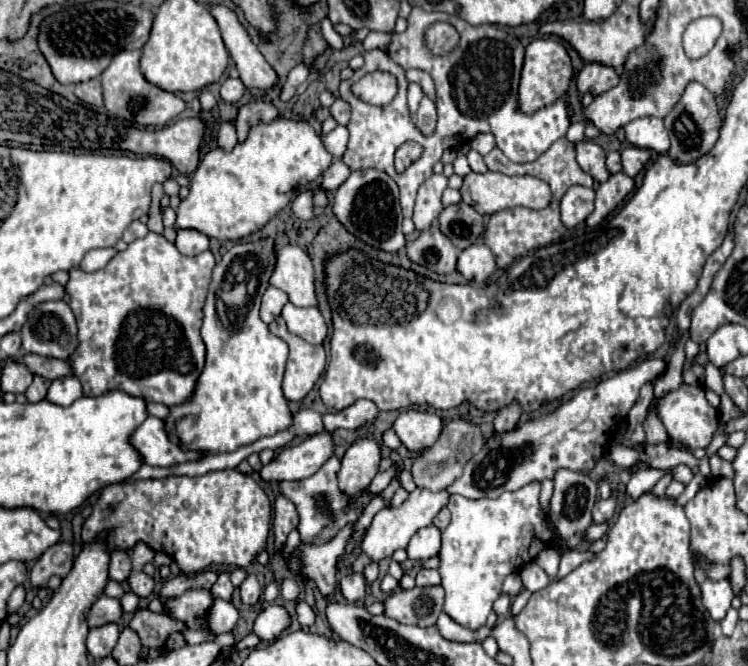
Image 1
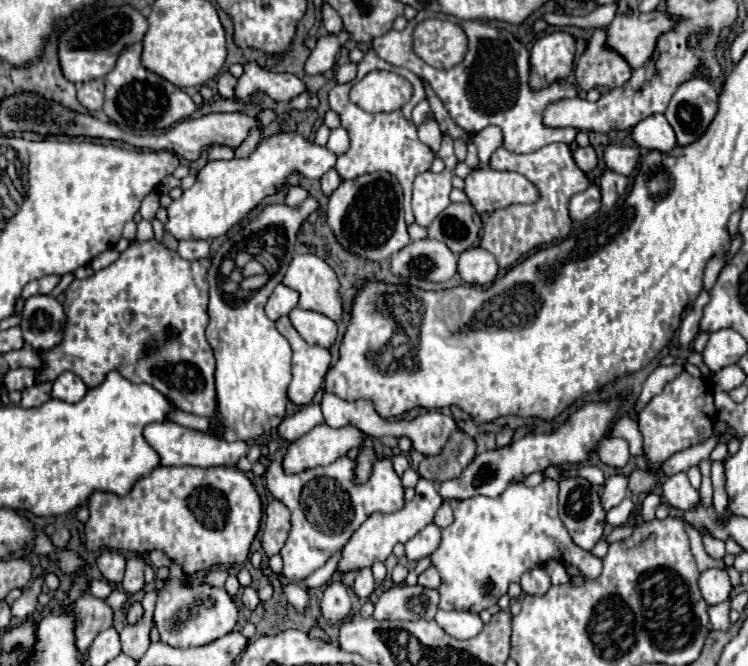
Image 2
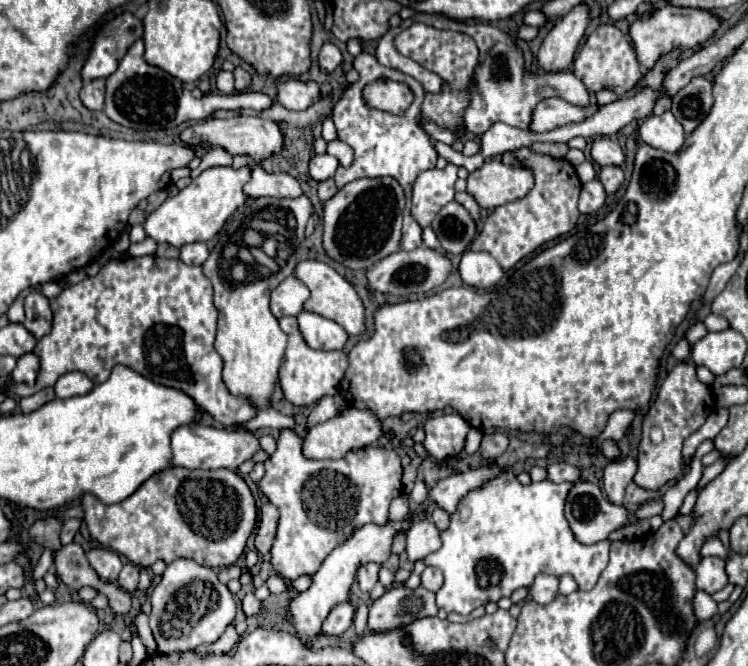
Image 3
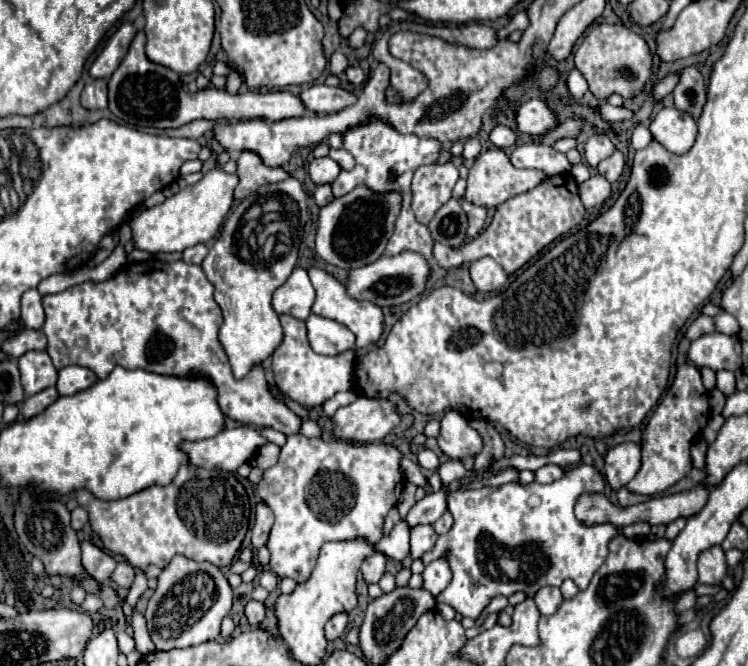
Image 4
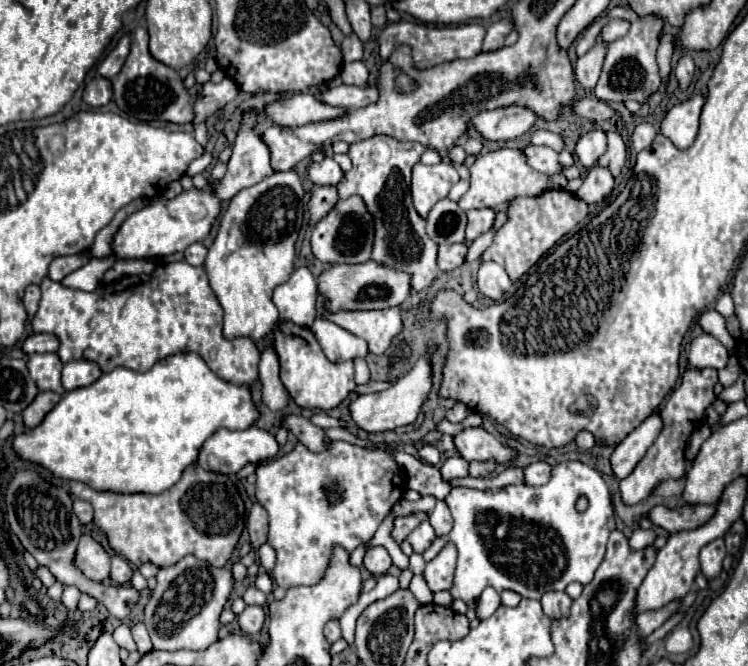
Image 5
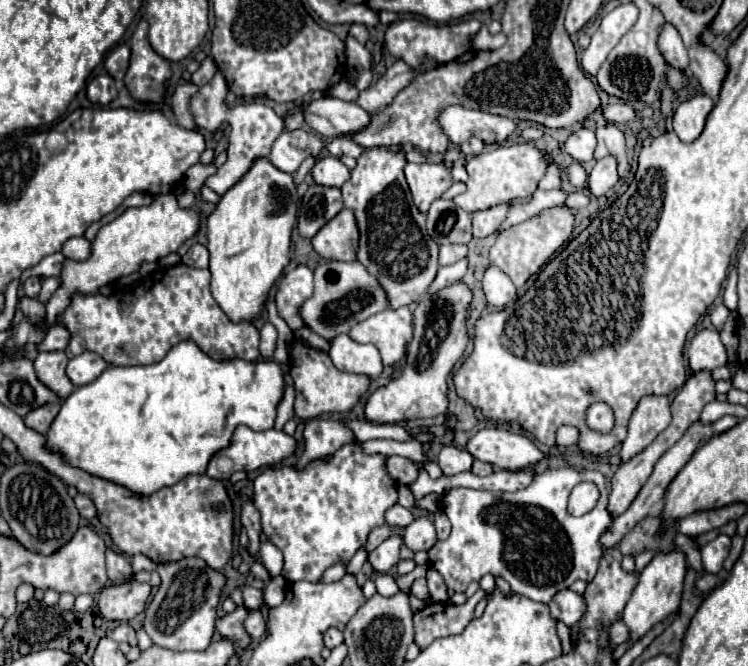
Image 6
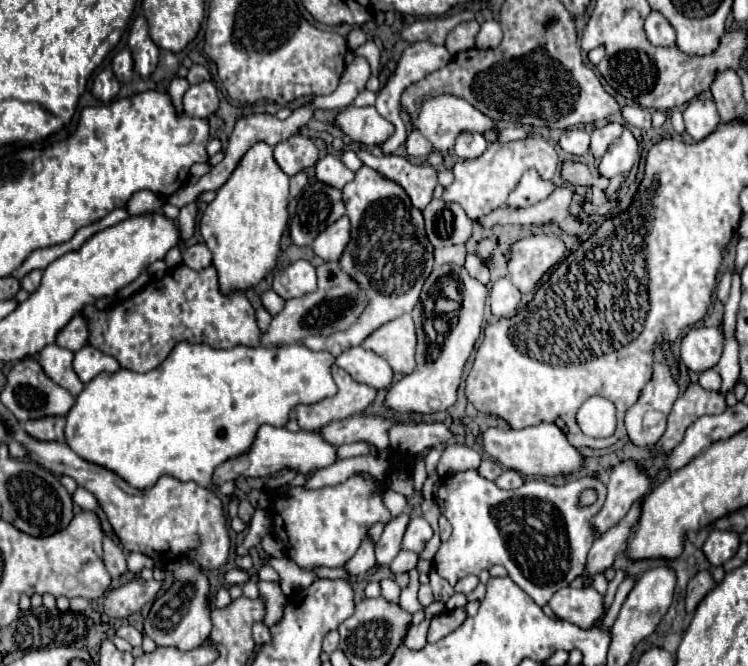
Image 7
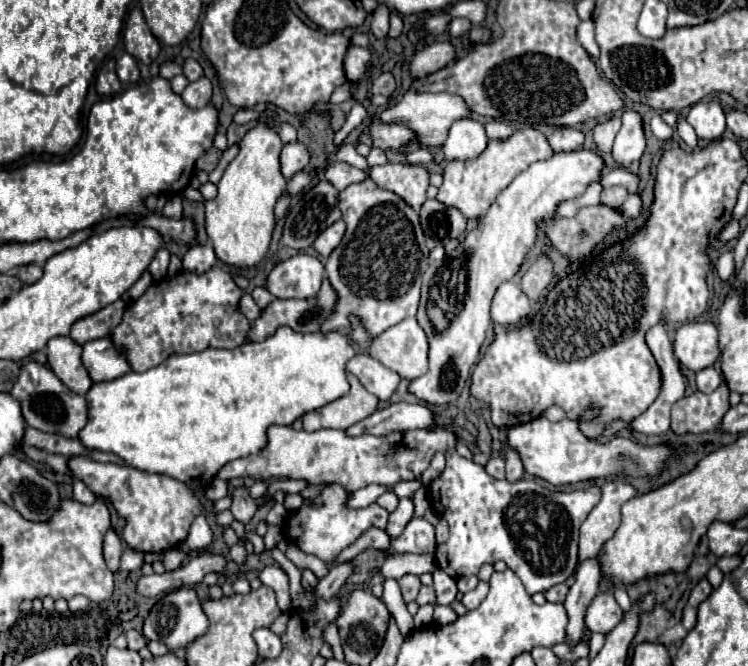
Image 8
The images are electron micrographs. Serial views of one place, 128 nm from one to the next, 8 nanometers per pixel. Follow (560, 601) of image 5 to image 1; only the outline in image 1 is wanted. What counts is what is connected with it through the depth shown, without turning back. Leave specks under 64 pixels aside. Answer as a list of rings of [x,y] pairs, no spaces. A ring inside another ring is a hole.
[[[536,562],[524,564],[522,570],[520,570],[520,576],[522,576],[524,588],[530,590],[530,592],[538,592],[538,590],[542,590],[550,584],[550,578],[546,576],[546,572]]]

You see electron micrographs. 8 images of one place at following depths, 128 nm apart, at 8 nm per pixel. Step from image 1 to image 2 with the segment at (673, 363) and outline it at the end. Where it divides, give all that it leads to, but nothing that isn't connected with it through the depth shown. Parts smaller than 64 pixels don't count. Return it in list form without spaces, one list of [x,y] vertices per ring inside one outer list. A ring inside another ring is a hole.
[[[702,290],[702,294],[694,302],[694,310],[690,310],[684,316],[684,320],[680,324],[680,344],[682,346],[690,346],[692,340],[696,338],[696,334],[698,334],[698,320],[702,318],[702,308],[706,306],[706,300],[710,300],[708,290]]]

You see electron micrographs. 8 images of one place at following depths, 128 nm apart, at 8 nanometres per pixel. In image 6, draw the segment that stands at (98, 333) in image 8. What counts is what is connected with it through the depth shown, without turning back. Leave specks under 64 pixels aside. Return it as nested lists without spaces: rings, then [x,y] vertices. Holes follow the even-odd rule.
[[[52,326],[48,332],[46,332],[46,336],[44,336],[44,340],[36,346],[40,352],[42,350],[46,350],[46,352],[54,352],[54,350],[64,350],[66,348],[66,344],[68,344],[68,340],[70,340],[70,334],[66,332],[66,328],[62,328],[62,326]]]

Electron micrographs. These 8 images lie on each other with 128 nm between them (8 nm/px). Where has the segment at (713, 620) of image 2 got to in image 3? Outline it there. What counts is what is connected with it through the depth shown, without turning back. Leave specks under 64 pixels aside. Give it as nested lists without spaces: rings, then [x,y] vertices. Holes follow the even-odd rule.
[[[696,592],[694,610],[696,610],[698,620],[704,622],[704,620],[710,620],[710,618],[718,612],[718,606],[716,606],[716,602],[712,600],[710,594],[706,594],[706,592]]]

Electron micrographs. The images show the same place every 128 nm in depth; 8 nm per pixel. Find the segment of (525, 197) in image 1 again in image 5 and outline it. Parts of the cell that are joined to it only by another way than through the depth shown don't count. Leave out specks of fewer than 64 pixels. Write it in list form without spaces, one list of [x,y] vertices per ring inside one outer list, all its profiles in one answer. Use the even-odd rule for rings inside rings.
[[[498,148],[494,152],[480,154],[476,162],[470,166],[470,190],[460,198],[458,206],[462,210],[472,208],[496,208],[508,204],[516,196],[538,196],[548,188],[548,176],[530,168],[526,164],[526,156],[522,150]]]

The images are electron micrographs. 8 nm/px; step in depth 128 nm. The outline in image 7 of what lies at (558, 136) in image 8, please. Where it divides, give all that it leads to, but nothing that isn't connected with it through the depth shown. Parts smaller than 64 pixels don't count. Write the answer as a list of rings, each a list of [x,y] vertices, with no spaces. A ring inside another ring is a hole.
[[[572,128],[572,130],[566,130],[562,134],[558,144],[562,146],[562,150],[566,154],[584,156],[588,152],[588,148],[590,148],[590,134],[586,130],[582,130],[582,128]]]

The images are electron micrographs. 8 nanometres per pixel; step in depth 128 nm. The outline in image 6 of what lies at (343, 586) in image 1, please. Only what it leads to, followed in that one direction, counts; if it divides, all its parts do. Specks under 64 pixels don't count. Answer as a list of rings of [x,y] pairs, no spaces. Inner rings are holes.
[[[392,536],[368,554],[368,562],[376,572],[388,572],[400,560],[400,546],[402,546],[402,538]]]

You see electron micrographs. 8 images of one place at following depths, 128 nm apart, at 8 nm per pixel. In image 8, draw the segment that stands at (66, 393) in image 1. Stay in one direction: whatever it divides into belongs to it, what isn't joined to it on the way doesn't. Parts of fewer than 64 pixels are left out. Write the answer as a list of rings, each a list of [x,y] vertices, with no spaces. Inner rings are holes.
[[[110,338],[86,342],[82,346],[82,366],[88,370],[92,382],[116,380],[130,370],[126,358],[112,346]]]

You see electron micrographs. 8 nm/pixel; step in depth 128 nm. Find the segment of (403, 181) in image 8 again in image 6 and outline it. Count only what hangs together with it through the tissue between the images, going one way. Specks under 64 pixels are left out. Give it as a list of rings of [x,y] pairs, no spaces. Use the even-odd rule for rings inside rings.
[[[334,138],[330,144],[328,144],[328,152],[332,156],[352,156],[352,158],[358,158],[360,152],[362,152],[362,146],[358,146],[356,142],[352,140],[346,140],[346,138]],[[406,164],[404,172],[414,204],[422,214],[426,214],[430,204],[454,182],[446,164]]]

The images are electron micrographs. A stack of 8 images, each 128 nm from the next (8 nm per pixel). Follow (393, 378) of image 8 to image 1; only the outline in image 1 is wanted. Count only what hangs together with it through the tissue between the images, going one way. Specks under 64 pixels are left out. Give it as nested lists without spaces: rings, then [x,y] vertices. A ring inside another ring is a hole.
[[[286,304],[282,308],[282,318],[286,320],[286,326],[292,334],[300,336],[302,340],[310,344],[322,344],[326,338],[326,324],[318,308],[298,308],[294,304]]]

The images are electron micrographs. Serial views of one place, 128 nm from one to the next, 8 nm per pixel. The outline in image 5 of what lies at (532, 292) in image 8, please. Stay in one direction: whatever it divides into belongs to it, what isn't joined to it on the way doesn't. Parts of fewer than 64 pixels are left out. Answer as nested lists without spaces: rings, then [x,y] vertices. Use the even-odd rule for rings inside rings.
[[[552,188],[532,198],[514,198],[506,206],[506,214],[508,214],[508,220],[504,222],[502,228],[496,230],[492,244],[486,248],[482,258],[498,262],[508,272],[510,280],[518,280],[550,248],[554,248],[562,240],[562,236],[572,232],[576,224],[588,216],[588,206],[584,200],[576,198],[574,194],[562,188]]]

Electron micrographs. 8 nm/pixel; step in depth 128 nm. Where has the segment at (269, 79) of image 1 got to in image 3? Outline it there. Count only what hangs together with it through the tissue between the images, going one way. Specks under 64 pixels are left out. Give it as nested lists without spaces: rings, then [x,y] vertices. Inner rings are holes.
[[[234,70],[234,78],[236,78],[236,92],[244,92],[250,88],[250,82],[252,82],[252,76],[244,70]],[[288,78],[276,86],[276,102],[288,110],[306,110],[320,98],[320,88],[312,80]]]

